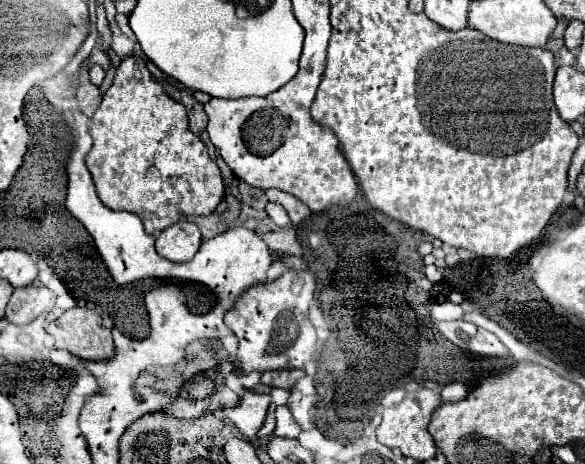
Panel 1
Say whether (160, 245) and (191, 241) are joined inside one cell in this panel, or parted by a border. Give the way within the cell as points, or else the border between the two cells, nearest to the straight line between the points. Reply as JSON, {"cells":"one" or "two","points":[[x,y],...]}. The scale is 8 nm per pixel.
{"cells":"one","points":[[165,243],[183,251]]}

